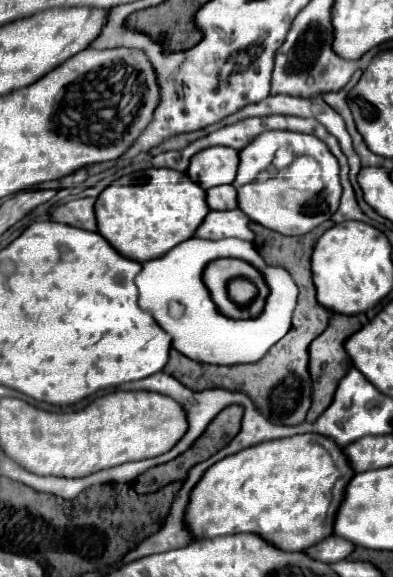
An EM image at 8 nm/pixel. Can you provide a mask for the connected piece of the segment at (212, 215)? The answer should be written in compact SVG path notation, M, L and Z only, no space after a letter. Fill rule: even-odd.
M232 209L232 211L210 211L202 225L196 229L194 237L198 239L228 239L228 237L236 237L236 239L244 239L244 241L252 241L254 233L248 227L250 219L240 211L240 209Z

